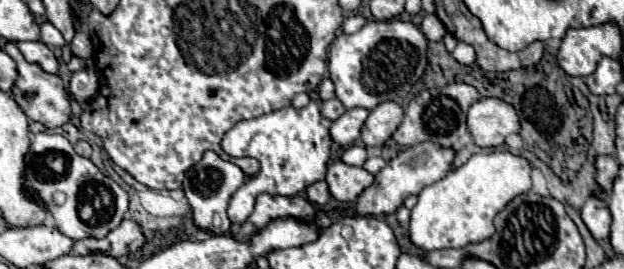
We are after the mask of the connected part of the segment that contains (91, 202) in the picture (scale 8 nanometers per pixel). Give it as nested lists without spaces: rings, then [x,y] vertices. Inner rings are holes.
[[[38,133],[32,137],[30,151],[26,155],[26,189],[50,211],[58,229],[74,241],[84,239],[84,237],[96,237],[96,239],[106,237],[112,229],[116,229],[122,223],[124,213],[128,211],[128,203],[130,203],[128,193],[114,179],[102,175],[100,169],[90,159],[74,153],[66,137],[50,135],[50,133]],[[56,193],[64,193],[64,203],[56,203]]]

